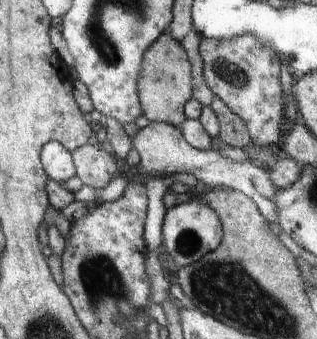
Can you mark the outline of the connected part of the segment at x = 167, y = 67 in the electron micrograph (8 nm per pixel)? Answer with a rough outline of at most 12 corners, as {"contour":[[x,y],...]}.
{"contour":[[167,30],[143,55],[144,117],[179,128],[192,66]]}

